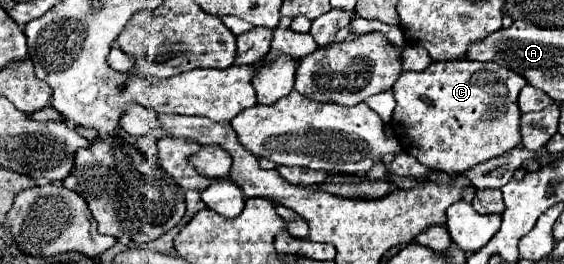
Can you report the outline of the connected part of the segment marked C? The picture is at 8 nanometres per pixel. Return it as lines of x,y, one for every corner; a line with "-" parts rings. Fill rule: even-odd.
460,60
460,62
432,62
422,72
402,72
400,80
394,82
394,98
396,108
392,116
392,130
402,150
412,154
420,164
442,170
446,174
464,172
480,162
490,158
502,156
508,150
520,144
520,108
518,108
518,94
528,84
522,74
510,72
510,68
494,62
474,62
474,60

